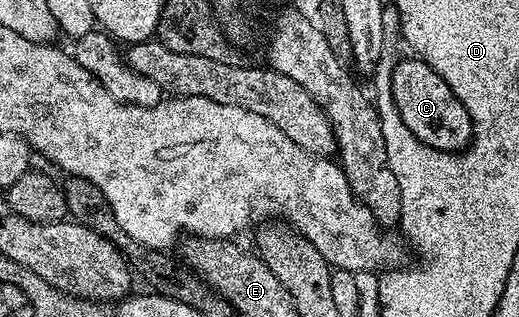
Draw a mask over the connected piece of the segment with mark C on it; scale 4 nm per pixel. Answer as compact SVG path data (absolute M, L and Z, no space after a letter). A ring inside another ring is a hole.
M415 56L407 57L392 70L392 102L401 124L421 142L421 147L451 154L467 150L472 145L470 112L430 64Z

